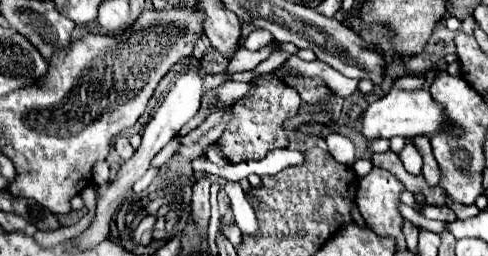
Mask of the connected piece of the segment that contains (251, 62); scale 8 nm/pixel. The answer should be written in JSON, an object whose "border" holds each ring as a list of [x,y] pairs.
{"border":[[[273,40],[271,44],[267,44],[265,48],[261,48],[261,50],[257,50],[257,52],[249,52],[247,48],[243,50],[243,46],[237,50],[237,58],[233,58],[233,62],[229,62],[229,66],[227,66],[227,72],[243,72],[243,70],[253,70],[259,62],[263,62],[263,60],[267,60],[269,58],[269,54],[271,54],[271,50],[273,48],[277,48],[281,42],[277,42],[277,40]]]}

